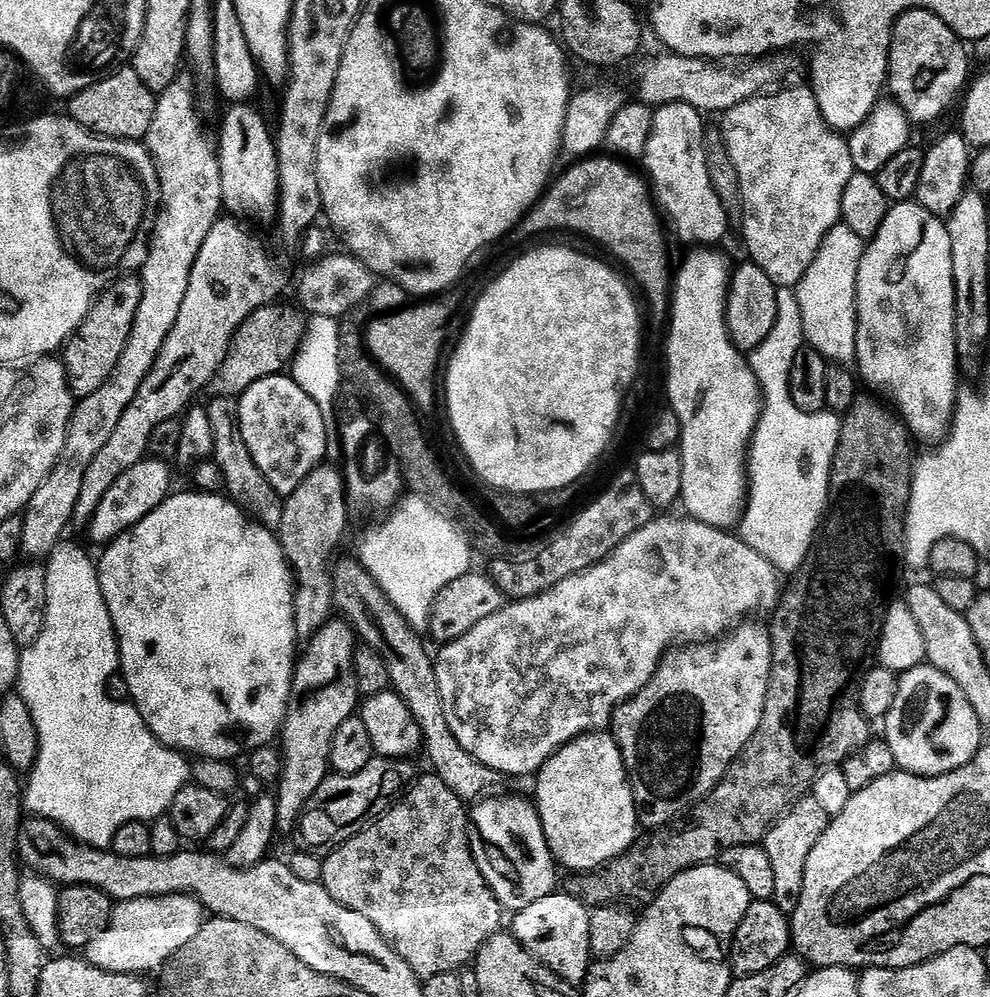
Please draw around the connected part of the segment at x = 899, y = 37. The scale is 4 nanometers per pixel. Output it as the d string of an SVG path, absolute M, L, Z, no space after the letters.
M911 8L896 19L892 28L886 88L913 125L932 124L942 119L965 95L970 75L968 52L964 48L967 48L965 41L959 34L930 10Z

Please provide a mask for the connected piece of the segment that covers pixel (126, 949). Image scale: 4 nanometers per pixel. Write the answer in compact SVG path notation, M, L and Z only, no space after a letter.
M159 896L117 903L110 926L86 949L86 959L107 972L148 974L144 972L152 972L175 958L186 942L202 930L205 919L205 910L195 896Z

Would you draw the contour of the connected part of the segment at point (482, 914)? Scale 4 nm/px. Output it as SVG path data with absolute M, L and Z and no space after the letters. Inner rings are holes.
M435 774L417 775L415 784L409 787L406 795L384 816L379 816L372 825L364 828L357 836L350 838L342 846L338 846L332 852L323 857L324 869L320 875L319 883L323 884L330 898L366 918L366 922L372 922L376 929L384 935L384 939L391 944L400 957L414 970L414 974L421 978L427 978L434 974L446 974L447 972L459 973L467 969L476 959L476 955L482 950L488 939L501 931L500 915L502 909L498 898L490 890L486 878L482 878L482 870L478 870L478 862L472 853L472 836L470 835L470 812L460 801L461 793L455 788L446 786L442 778Z

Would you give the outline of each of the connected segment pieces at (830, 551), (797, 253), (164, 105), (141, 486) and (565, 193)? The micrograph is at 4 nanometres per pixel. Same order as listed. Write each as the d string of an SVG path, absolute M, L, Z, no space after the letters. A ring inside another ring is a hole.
M857 396L856 404L843 417L840 445L832 463L830 511L823 521L810 559L791 577L792 585L789 588L787 585L780 603L771 613L772 673L768 679L762 722L754 738L750 738L740 757L728 767L715 791L695 809L696 817L685 828L677 827L653 835L656 836L653 840L633 847L611 866L567 877L567 895L585 904L589 910L628 902L624 900L637 900L641 906L647 906L669 882L678 878L678 874L719 861L731 848L760 844L789 809L815 789L816 780L828 768L839 769L873 739L873 725L860 709L857 693L848 687L860 663L873 663L884 626L888 575L892 572L892 564L904 560L904 522L908 519L908 503L912 497L914 437L908 431L908 425L887 403L872 396Z
M811 87L783 88L776 90L781 92L761 94L731 108L723 117L722 135L730 162L734 162L734 170L738 170L738 182L742 182L742 235L752 255L749 256L751 263L766 270L777 289L795 289L806 270L810 270L810 262L814 262L822 238L830 234L835 224L841 223L842 190L846 190L846 182L850 182L857 170L848 140L824 121Z
M187 78L175 80L166 91L159 93L154 110L154 122L150 122L150 130L146 137L148 153L156 161L156 169L160 175L162 189L162 211L156 221L154 235L150 241L148 257L138 279L144 285L142 302L138 306L138 314L134 318L134 326L130 330L130 338L126 350L122 350L122 358L118 358L118 366L114 366L114 374L94 394L83 397L72 413L72 422L68 427L66 446L54 466L54 470L42 482L38 494L29 502L24 518L24 552L32 558L47 557L56 549L57 544L65 539L64 531L68 523L73 523L78 493L82 491L82 478L86 478L86 470L90 470L90 462L98 458L102 446L110 442L118 422L122 422L122 414L126 414L126 406L134 402L142 382L150 374L162 346L166 346L166 338L170 338L170 330L174 330L174 322L178 322L178 314L182 310L182 302L186 299L186 286L190 286L190 270L194 270L194 262L198 258L198 250L202 250L202 242L206 242L206 234L215 226L222 215L222 170L220 169L220 153L217 141L204 129L204 120L196 109L196 92Z
M145 458L138 462L138 466L130 466L130 470L126 470L126 474L122 474L122 478L118 478L118 482L110 486L106 498L102 498L98 510L87 525L93 542L107 546L122 533L130 532L134 526L138 526L138 522L146 518L146 514L158 510L158 506L162 506L162 502L173 491L172 472L168 468L171 467L165 461L155 458Z
M584 158L573 163L576 165L560 181L557 179L536 207L520 221L518 232L524 236L540 236L555 228L569 228L580 236L589 236L594 243L613 252L632 271L631 279L636 279L641 290L648 295L648 308L653 318L667 321L670 293L674 288L674 268L668 265L668 244L660 229L661 217L653 193L643 179L640 181L628 169L631 167L627 163L616 158L596 159Z

